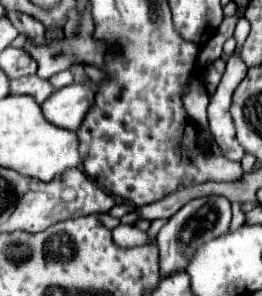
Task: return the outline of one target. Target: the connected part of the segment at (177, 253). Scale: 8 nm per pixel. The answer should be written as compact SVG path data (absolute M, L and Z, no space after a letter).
M209 195L199 197L183 205L173 217L167 219L163 229L157 235L157 247L159 247L159 275L169 277L171 273L185 271L189 261L193 259L195 251L203 247L207 241L217 239L219 235L225 235L229 231L231 223L231 203L225 197Z

